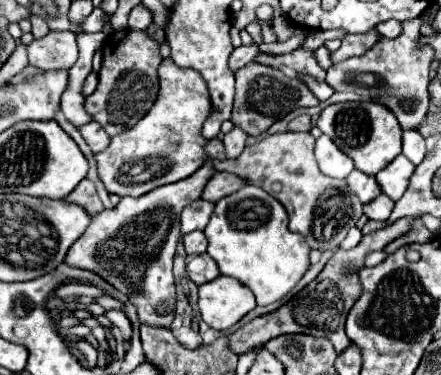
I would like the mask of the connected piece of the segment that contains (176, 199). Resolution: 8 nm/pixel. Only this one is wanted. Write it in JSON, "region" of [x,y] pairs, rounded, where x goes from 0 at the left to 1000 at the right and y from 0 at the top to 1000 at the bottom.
{"region":[[[463,435],[454,456],[404,488],[367,493],[313,531],[272,531],[259,557],[240,557],[209,584],[190,632],[181,632],[181,643],[154,669],[150,701],[204,717],[254,755],[268,776],[286,781],[313,824],[317,861],[385,872],[399,803],[390,691],[408,637],[408,568],[422,547],[454,531],[481,461],[481,440]]]}

